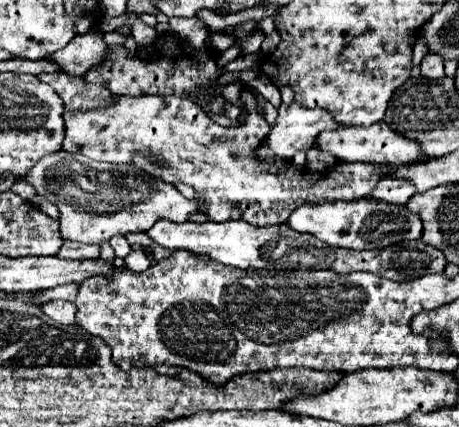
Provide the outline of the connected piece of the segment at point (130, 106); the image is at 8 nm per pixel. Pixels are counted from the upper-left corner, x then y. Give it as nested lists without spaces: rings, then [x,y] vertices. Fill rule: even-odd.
[[[249,90],[241,92],[240,101],[247,109],[245,125],[243,127],[221,127],[211,121],[199,105],[187,101],[185,97],[117,97],[111,107],[103,107],[103,111],[75,111],[65,113],[65,143],[63,149],[75,155],[85,155],[95,161],[105,161],[113,165],[133,161],[141,171],[163,179],[165,183],[187,183],[195,189],[199,201],[203,203],[200,212],[209,217],[213,223],[229,221],[229,219],[243,219],[251,225],[283,225],[287,217],[303,203],[331,203],[337,199],[359,199],[371,197],[375,185],[389,175],[387,167],[373,165],[373,163],[335,163],[333,167],[321,171],[305,171],[297,167],[292,159],[281,157],[255,157],[255,151],[261,139],[269,133],[269,123],[257,111],[257,101]],[[153,153],[167,161],[167,169],[163,165],[151,163],[147,155]]]

